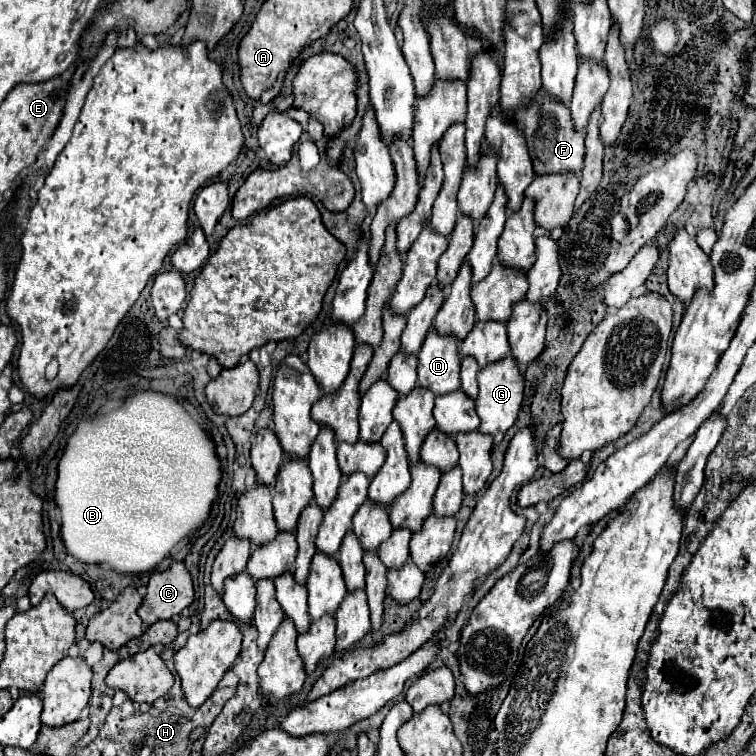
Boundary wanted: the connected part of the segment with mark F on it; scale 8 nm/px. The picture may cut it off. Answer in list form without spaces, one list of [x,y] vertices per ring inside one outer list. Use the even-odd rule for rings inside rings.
[[[542,90],[538,92],[534,104],[518,114],[518,130],[526,138],[526,146],[534,164],[536,176],[546,174],[582,174],[584,162],[584,132],[578,132],[572,124],[568,106],[548,98]]]

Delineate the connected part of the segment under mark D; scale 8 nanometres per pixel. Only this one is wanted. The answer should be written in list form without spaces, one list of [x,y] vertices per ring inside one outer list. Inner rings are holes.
[[[428,332],[418,352],[418,386],[432,390],[436,396],[450,394],[460,388],[460,356],[452,336]]]

